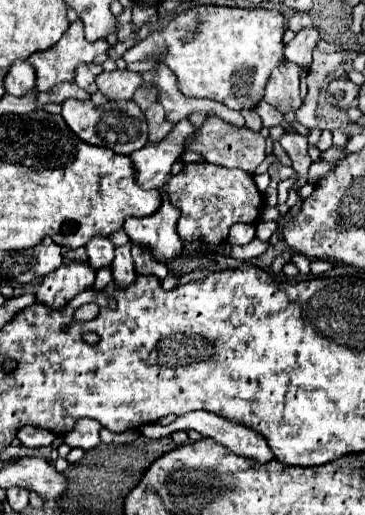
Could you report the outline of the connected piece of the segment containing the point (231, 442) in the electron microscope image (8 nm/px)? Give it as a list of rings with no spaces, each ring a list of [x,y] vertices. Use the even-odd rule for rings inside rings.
[[[197,410],[197,412],[189,412],[185,416],[179,416],[175,422],[171,422],[169,426],[161,426],[161,424],[145,424],[139,428],[139,432],[151,440],[157,440],[157,438],[165,438],[165,436],[171,436],[173,432],[177,430],[195,430],[199,432],[201,436],[207,436],[207,438],[213,438],[215,442],[227,446],[233,454],[237,456],[245,456],[245,458],[251,458],[255,462],[269,462],[273,460],[273,452],[269,450],[269,444],[267,440],[257,434],[255,430],[249,430],[249,426],[241,426],[241,424],[235,424],[235,422],[229,422],[227,418],[221,418],[213,412],[205,412],[205,410]]]

